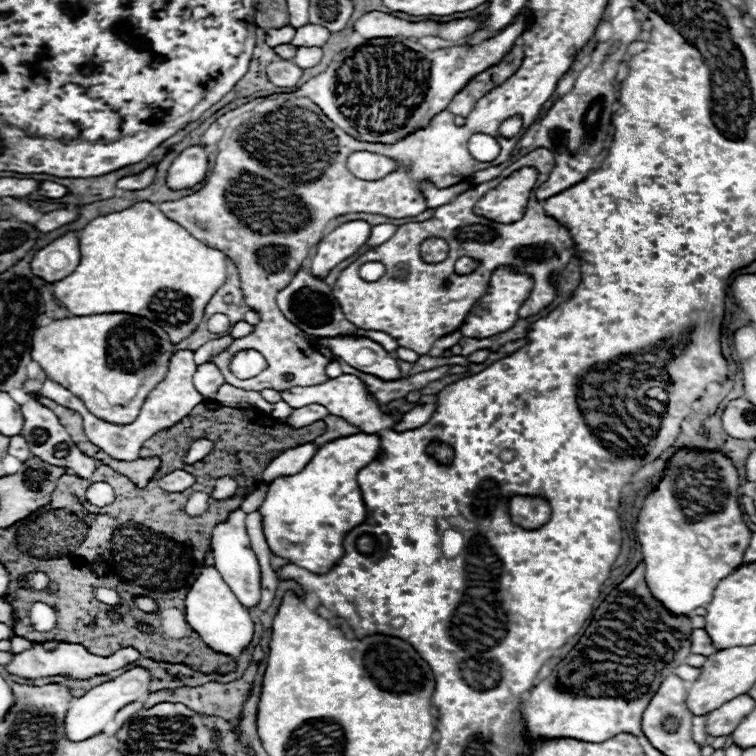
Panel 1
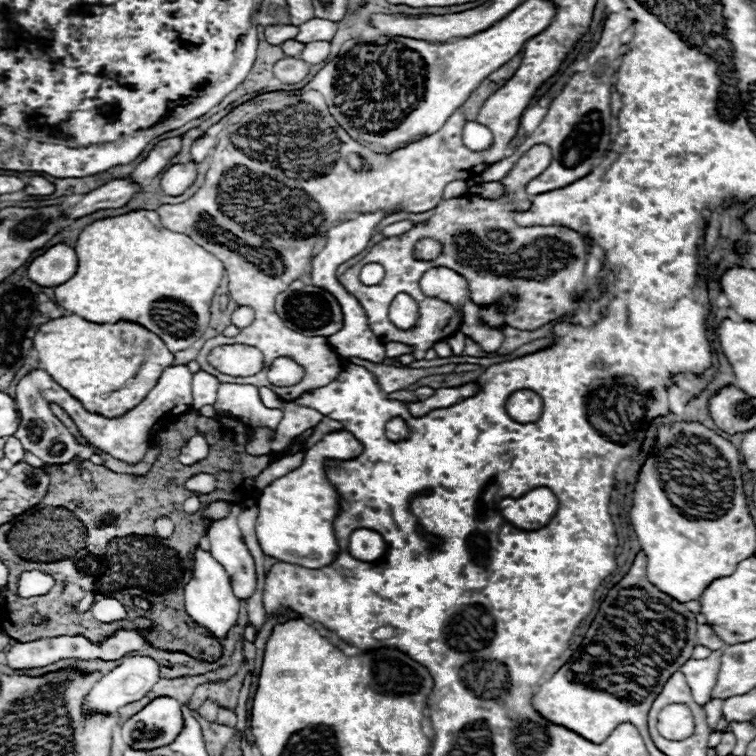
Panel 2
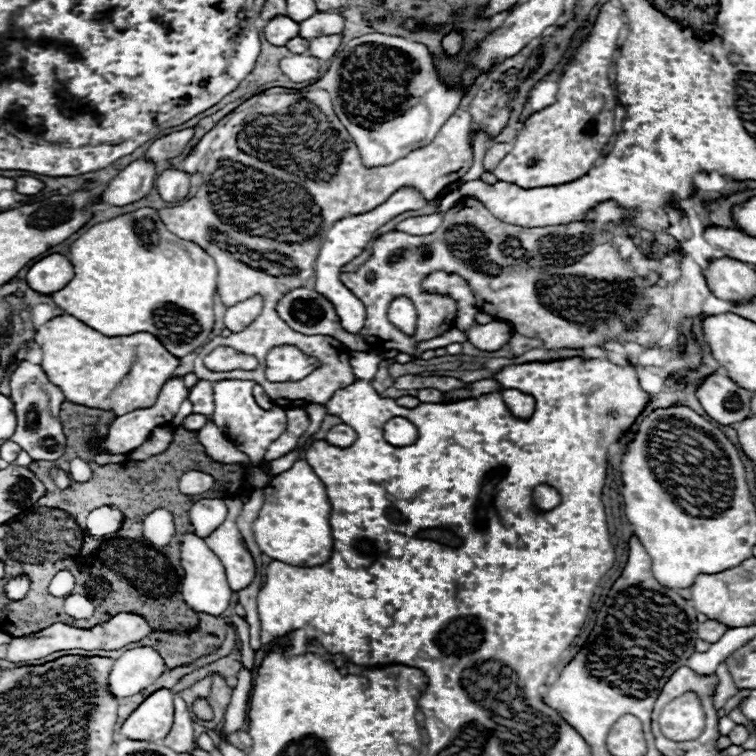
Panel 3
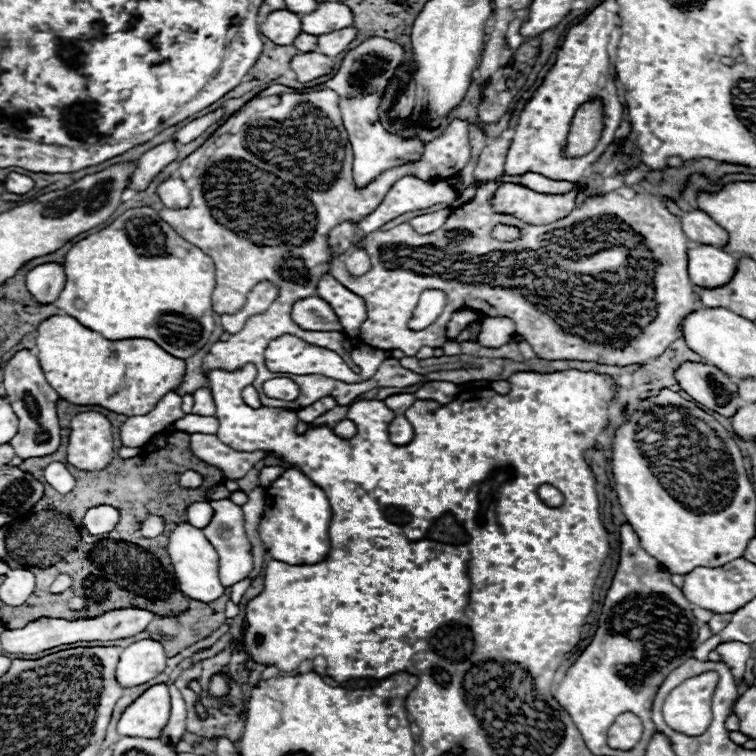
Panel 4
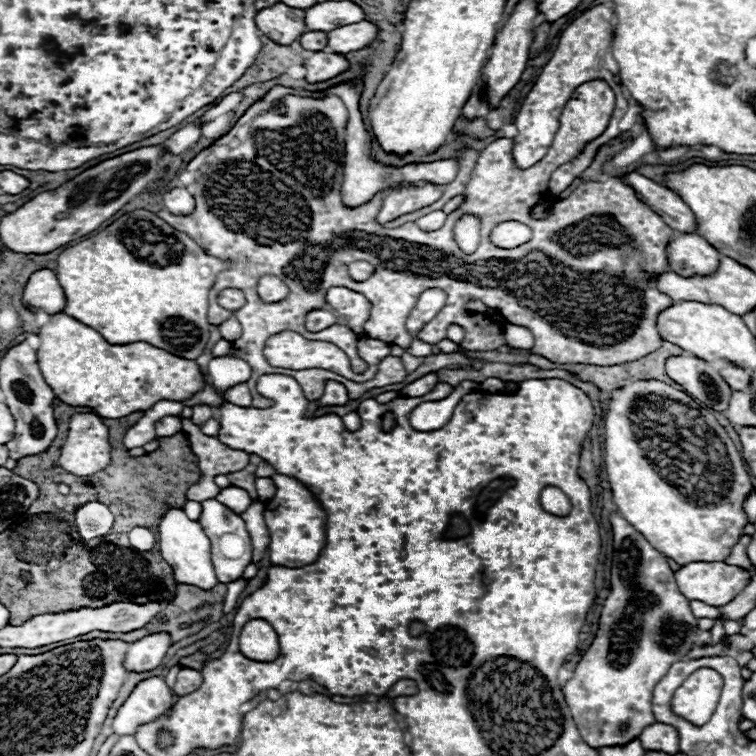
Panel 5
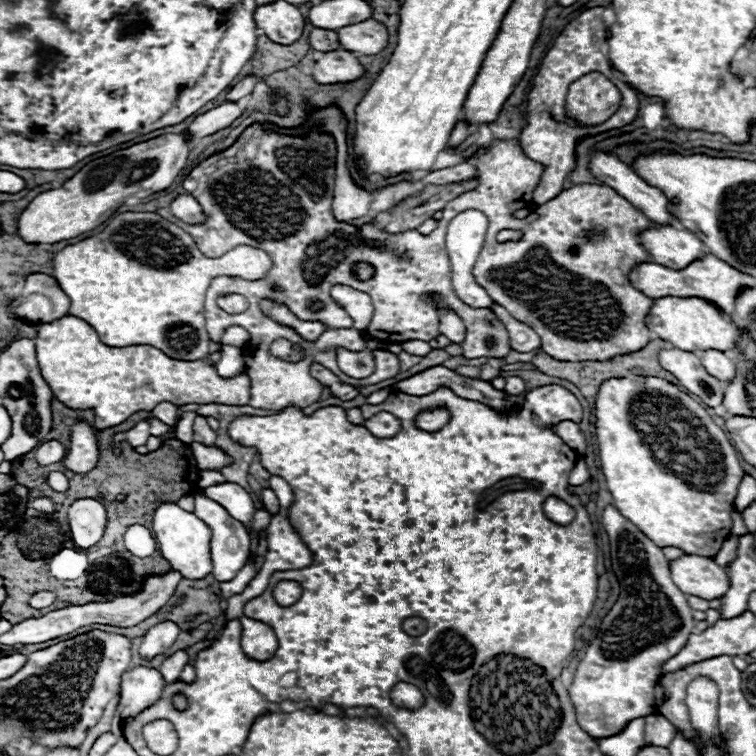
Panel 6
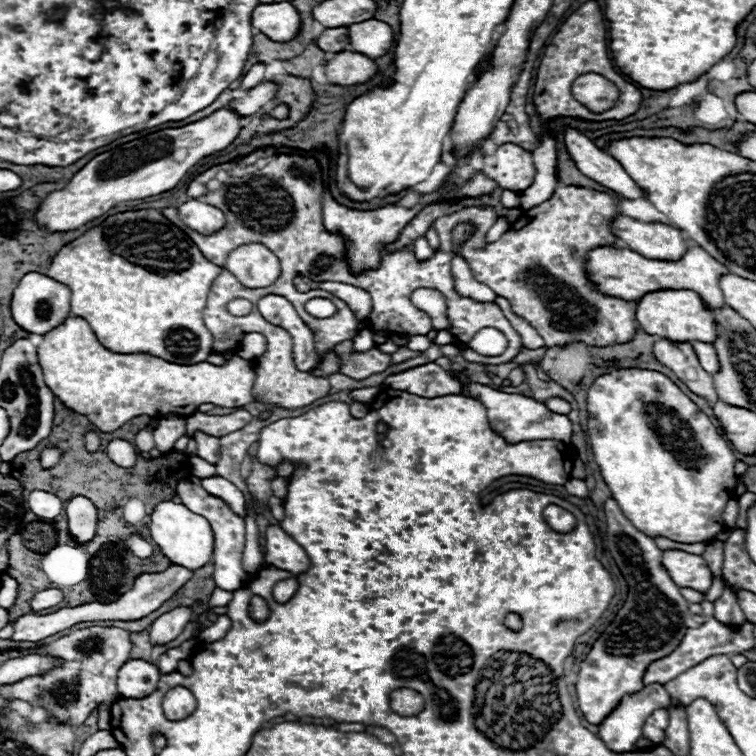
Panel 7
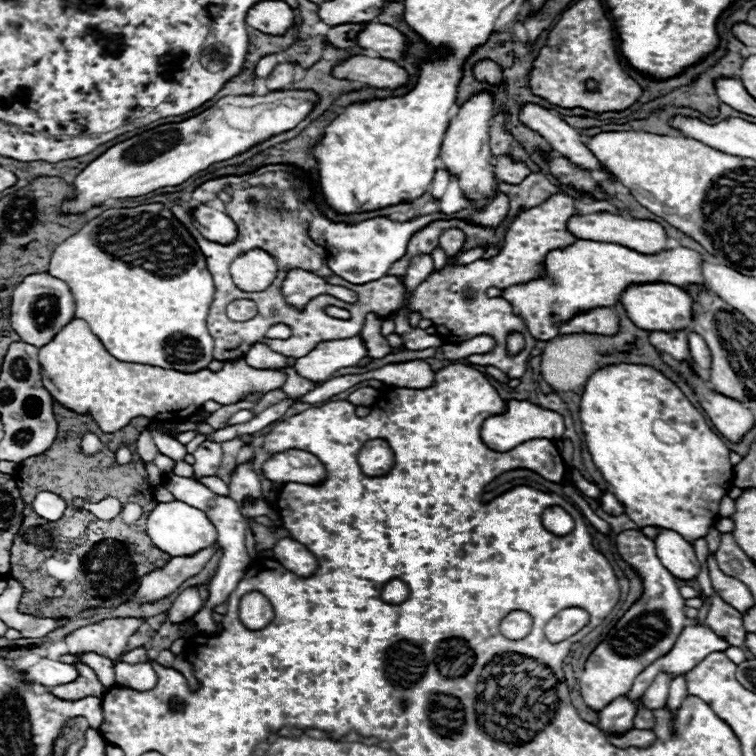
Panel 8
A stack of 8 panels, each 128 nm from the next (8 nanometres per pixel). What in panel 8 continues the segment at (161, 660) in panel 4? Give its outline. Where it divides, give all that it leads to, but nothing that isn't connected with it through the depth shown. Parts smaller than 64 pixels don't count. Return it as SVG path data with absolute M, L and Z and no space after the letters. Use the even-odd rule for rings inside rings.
M186 588L176 602L172 604L172 608L166 612L168 614L168 622L170 624L178 624L178 622L186 622L190 620L194 614L198 614L202 608L202 598L198 594L198 588Z

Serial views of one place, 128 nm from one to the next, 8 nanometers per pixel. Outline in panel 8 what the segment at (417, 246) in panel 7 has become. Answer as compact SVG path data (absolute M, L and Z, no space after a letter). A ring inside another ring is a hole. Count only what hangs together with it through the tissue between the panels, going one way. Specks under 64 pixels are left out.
M420 254L420 256L414 256L410 260L410 268L404 276L404 284L408 290L414 290L414 286L418 286L430 272L434 270L434 260L430 254Z

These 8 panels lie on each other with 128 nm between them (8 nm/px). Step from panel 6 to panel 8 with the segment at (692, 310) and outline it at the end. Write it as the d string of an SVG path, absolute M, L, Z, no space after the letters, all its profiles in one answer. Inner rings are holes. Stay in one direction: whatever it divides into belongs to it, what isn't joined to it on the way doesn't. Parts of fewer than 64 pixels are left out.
M648 284L648 286L630 286L622 294L622 306L628 318L648 330L648 332L670 332L670 330L688 330L692 324L692 296L684 288L672 284Z

